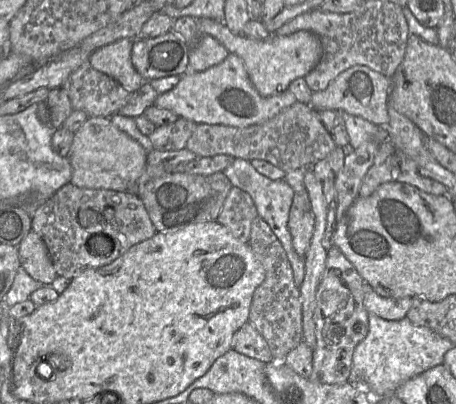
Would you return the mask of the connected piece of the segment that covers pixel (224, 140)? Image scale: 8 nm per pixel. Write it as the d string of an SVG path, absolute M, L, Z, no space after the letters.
M297 101L276 116L246 127L197 124L187 141L186 149L197 156L227 154L249 161L262 159L288 172L299 168L311 168L314 163L327 157L336 146L318 111L310 104Z

